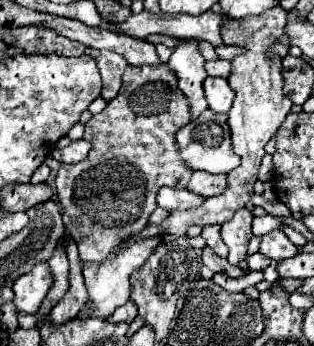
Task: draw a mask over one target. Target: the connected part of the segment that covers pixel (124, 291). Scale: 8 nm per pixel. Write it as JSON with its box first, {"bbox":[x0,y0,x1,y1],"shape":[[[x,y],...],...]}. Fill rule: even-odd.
{"bbox":[79,236,161,318],"shape":[[[153,236],[147,240],[135,240],[135,242],[127,242],[127,238],[117,246],[119,252],[117,256],[113,256],[113,260],[103,260],[103,262],[85,262],[83,264],[83,276],[85,276],[85,286],[89,292],[89,300],[93,304],[93,308],[83,310],[79,316],[101,316],[107,318],[117,306],[125,304],[131,296],[131,284],[129,278],[135,270],[139,270],[145,260],[155,252],[155,248],[161,244],[161,236]]]}

